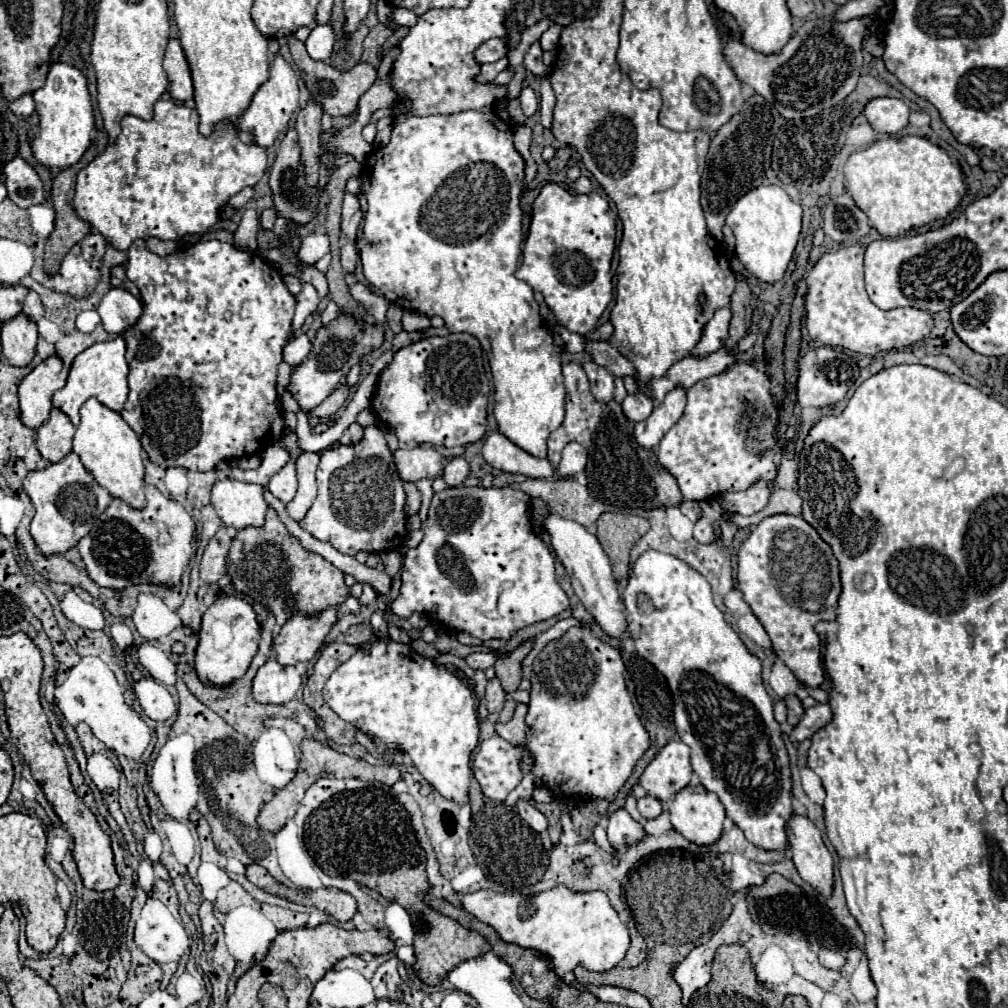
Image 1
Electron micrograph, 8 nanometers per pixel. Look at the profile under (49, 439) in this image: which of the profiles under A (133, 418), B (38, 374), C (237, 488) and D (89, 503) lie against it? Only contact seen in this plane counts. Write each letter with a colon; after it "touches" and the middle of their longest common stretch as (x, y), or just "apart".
A: apart
B: touches (47, 420)
C: apart
D: touches (61, 458)

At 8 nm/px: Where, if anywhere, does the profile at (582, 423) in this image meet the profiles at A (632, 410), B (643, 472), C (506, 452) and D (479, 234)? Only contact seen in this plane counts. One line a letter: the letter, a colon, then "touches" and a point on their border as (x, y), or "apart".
A: apart
B: touches (600, 419)
C: touches (550, 464)
D: touches (564, 410)

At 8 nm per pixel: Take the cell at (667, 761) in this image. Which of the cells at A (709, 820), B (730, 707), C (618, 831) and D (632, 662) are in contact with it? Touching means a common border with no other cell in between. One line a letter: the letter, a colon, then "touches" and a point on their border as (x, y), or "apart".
A: touches (679, 791)
B: touches (689, 754)
C: apart
D: touches (653, 757)

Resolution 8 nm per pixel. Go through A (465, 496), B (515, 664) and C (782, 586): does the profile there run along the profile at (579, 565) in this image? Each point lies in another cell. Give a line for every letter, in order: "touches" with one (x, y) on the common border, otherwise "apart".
A: touches (552, 552)
B: apart
C: apart

